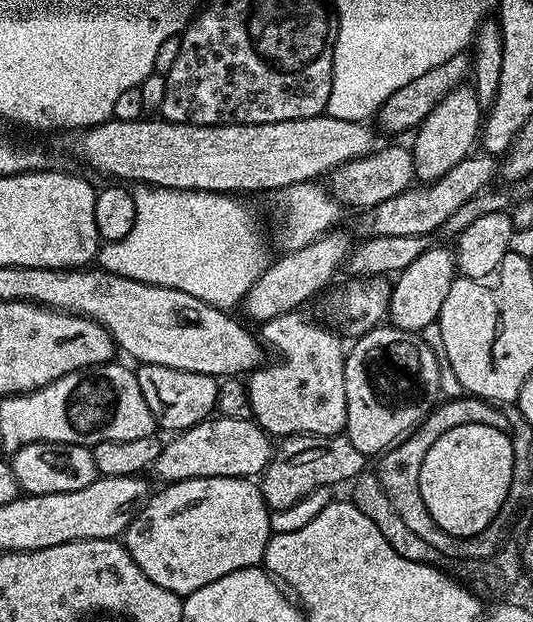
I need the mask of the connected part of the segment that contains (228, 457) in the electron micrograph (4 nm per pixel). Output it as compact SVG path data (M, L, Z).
M210 416L189 430L174 433L170 442L161 448L159 460L151 467L152 473L162 478L162 483L182 482L192 478L247 478L256 479L265 473L273 459L275 449L270 435L266 434L252 418L231 420Z

